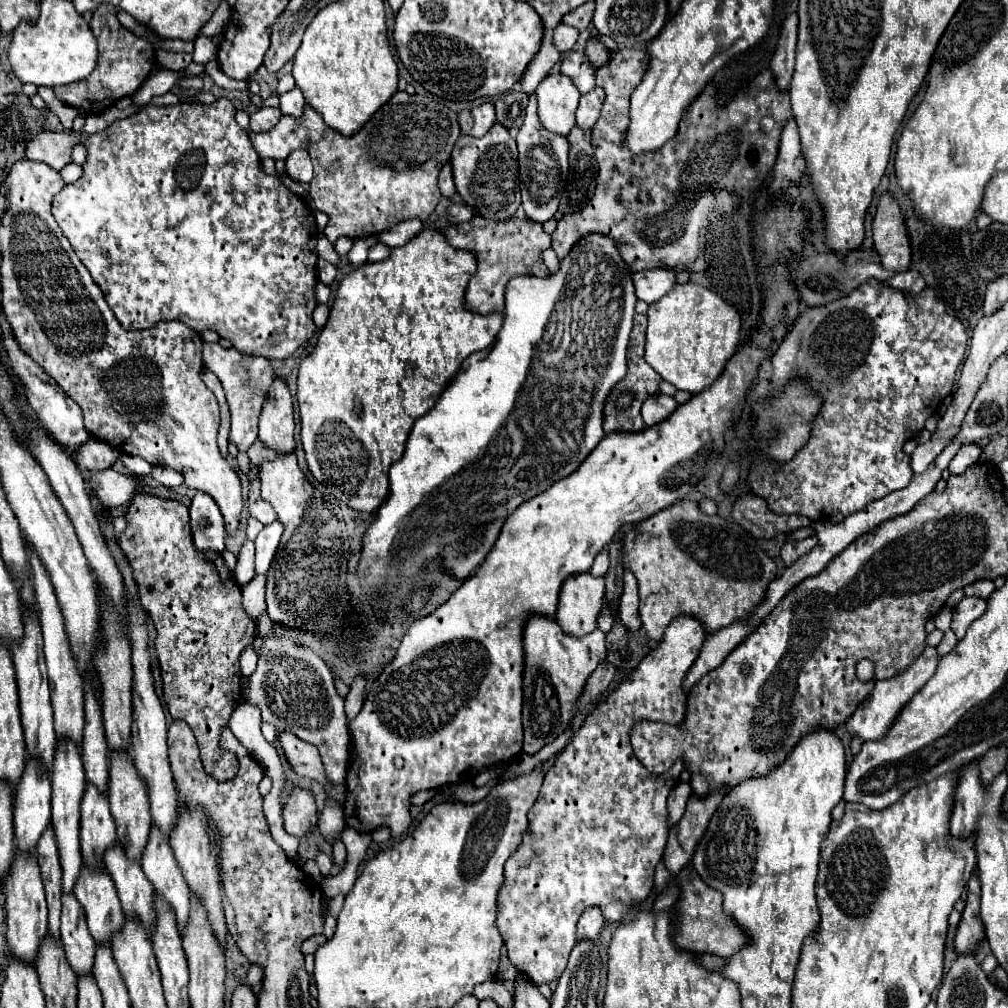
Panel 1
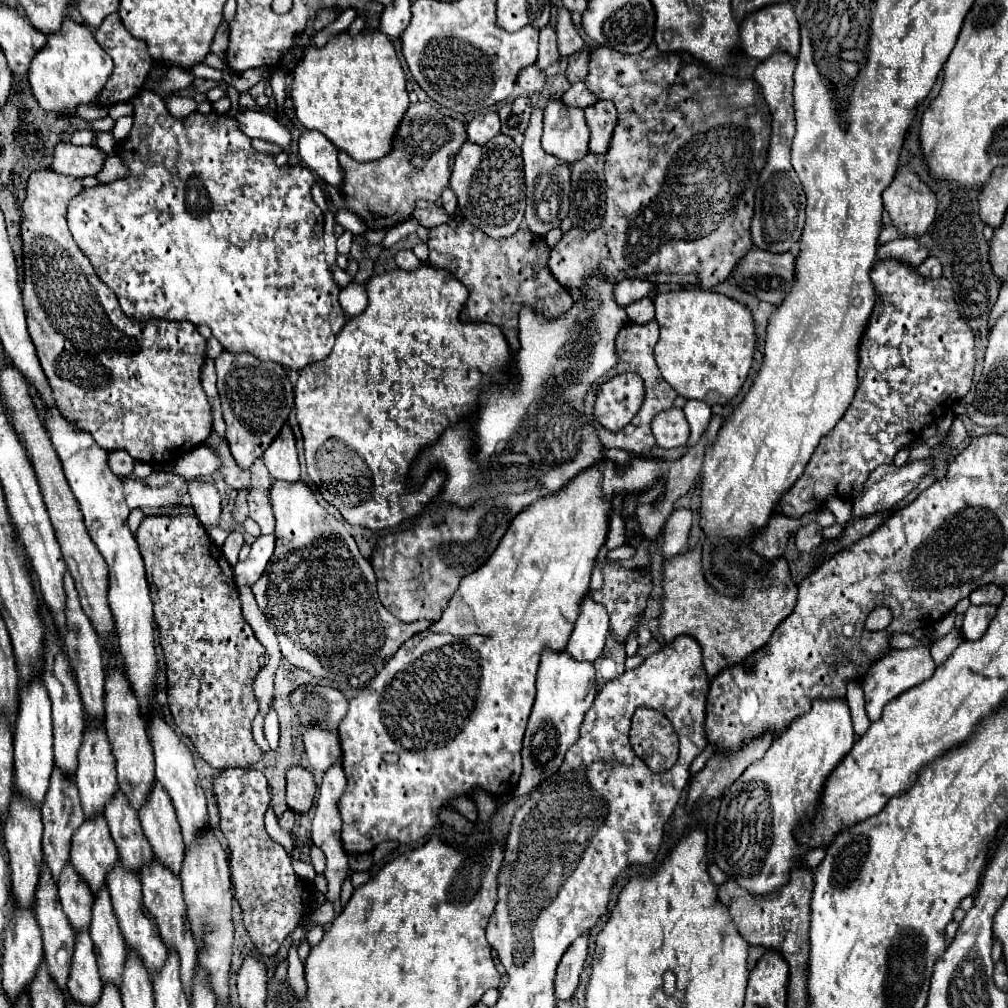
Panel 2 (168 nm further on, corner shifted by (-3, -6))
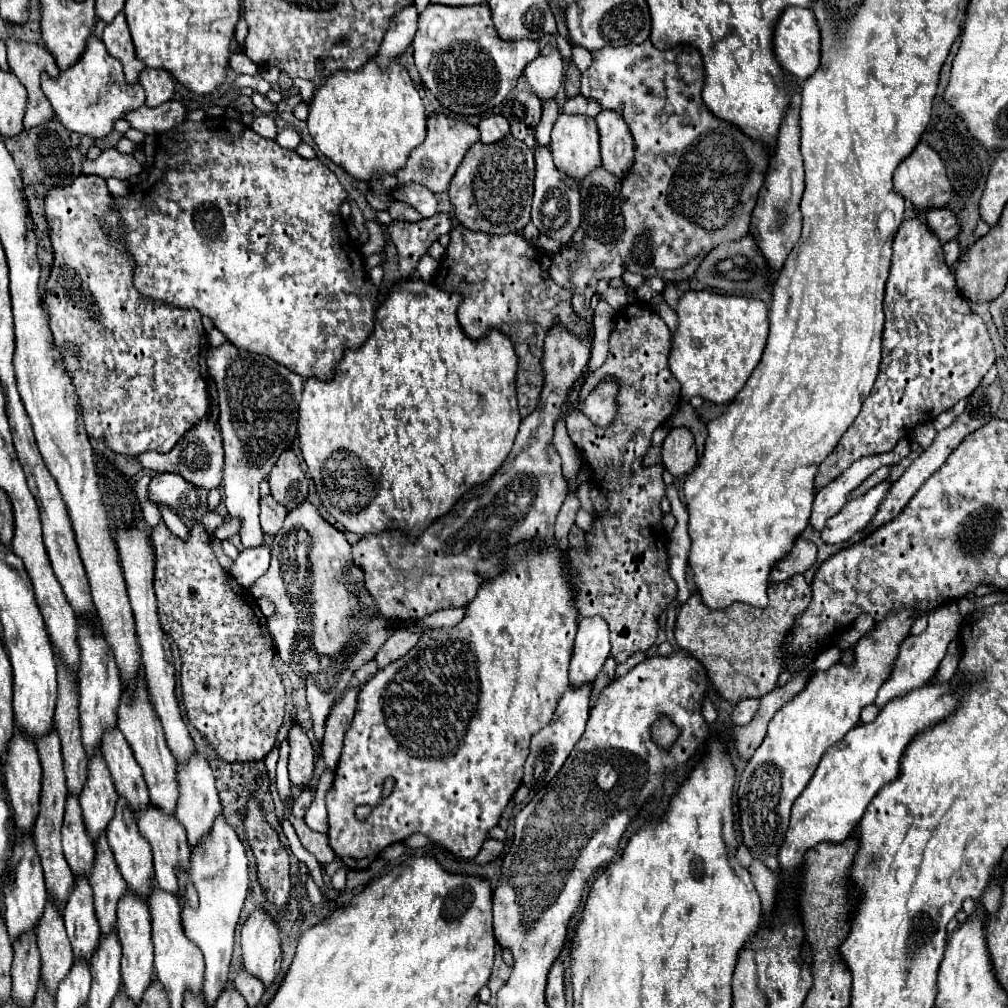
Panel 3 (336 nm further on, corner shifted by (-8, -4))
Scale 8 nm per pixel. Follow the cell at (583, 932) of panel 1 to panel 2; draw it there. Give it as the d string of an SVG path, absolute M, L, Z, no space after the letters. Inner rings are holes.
M581 933L571 947L565 951L555 977L555 997L557 999L571 999L577 983L579 973L585 967L585 959L589 955L589 933Z

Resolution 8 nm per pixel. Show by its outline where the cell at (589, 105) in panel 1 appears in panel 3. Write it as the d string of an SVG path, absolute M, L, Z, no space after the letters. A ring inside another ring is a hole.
M600 111L596 123L600 129L602 167L622 179L630 163L634 163L634 139L630 129L618 111Z

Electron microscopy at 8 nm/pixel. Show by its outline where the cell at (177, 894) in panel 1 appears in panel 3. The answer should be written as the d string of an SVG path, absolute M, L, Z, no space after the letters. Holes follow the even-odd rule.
M142 665L138 669L136 681L130 687L122 681L122 705L118 707L118 729L124 733L126 741L130 743L136 761L140 763L144 771L144 779L150 789L150 801L160 807L166 813L176 811L178 801L178 789L176 789L176 759L170 755L170 749L166 749L166 737L162 735L162 725L158 719L158 713L154 711L154 705L150 703L148 683L142 671Z

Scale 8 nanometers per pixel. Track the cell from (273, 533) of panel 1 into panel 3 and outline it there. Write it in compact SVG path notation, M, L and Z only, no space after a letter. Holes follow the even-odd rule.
M268 545L244 549L238 555L238 559L232 563L230 573L244 589L250 589L254 581L266 573L268 565L270 565L270 547Z

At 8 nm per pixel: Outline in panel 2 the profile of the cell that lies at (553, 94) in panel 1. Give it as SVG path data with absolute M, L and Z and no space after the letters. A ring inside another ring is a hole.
M549 99L543 111L543 137L541 145L547 153L575 163L585 157L589 143L589 129L583 109L569 107L561 99Z

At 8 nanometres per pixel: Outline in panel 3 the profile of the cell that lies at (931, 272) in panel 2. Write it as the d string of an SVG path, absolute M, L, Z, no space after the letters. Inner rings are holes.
M952 239L952 241L948 241L946 245L944 245L944 253L946 253L946 263L950 263L950 267L958 261L958 257L960 257L960 247L958 247L958 241L956 239Z

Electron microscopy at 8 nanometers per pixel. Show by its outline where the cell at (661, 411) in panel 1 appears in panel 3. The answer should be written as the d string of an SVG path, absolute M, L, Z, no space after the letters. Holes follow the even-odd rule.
M676 427L668 433L664 447L662 447L662 463L674 475L682 477L688 475L696 467L698 455L694 447L694 437L690 429Z

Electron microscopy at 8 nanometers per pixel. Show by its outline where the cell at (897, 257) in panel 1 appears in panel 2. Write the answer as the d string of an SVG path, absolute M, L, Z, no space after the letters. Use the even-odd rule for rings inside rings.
M899 169L883 193L885 211L903 237L919 239L935 217L935 195L909 169Z

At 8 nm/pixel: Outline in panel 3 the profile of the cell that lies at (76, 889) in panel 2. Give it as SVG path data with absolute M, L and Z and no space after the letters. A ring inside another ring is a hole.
M68 795L66 799L62 843L72 873L90 875L94 863L94 843L90 843L90 837L86 835L86 827L82 827L82 807L76 795Z

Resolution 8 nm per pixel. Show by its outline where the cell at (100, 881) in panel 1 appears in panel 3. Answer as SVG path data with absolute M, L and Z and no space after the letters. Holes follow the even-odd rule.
M98 751L98 755L88 761L86 789L82 789L80 793L84 825L92 841L96 841L102 831L106 831L110 819L114 817L116 799L118 793L114 781L110 779L110 771L106 767L106 761L102 759L102 751Z

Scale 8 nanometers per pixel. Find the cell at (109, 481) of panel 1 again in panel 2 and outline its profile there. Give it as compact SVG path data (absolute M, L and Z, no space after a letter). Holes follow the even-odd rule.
M123 479L123 493L125 493L125 501L129 509L179 505L183 501L183 493L177 493L171 487L151 489L137 479Z

